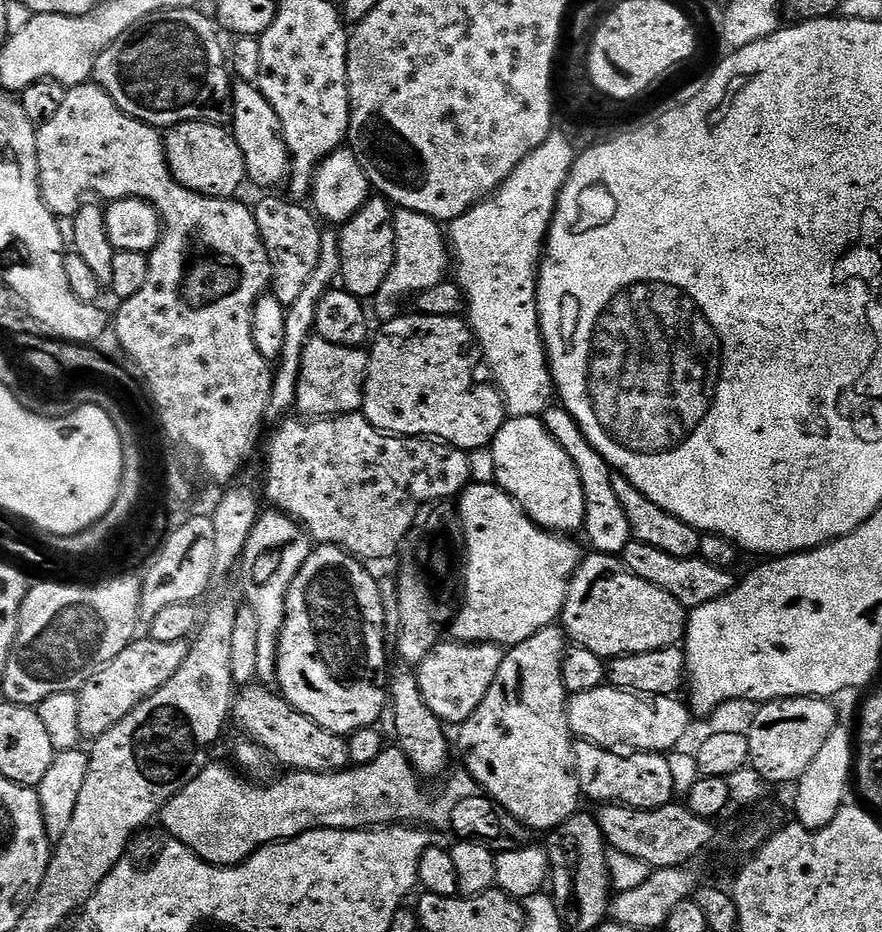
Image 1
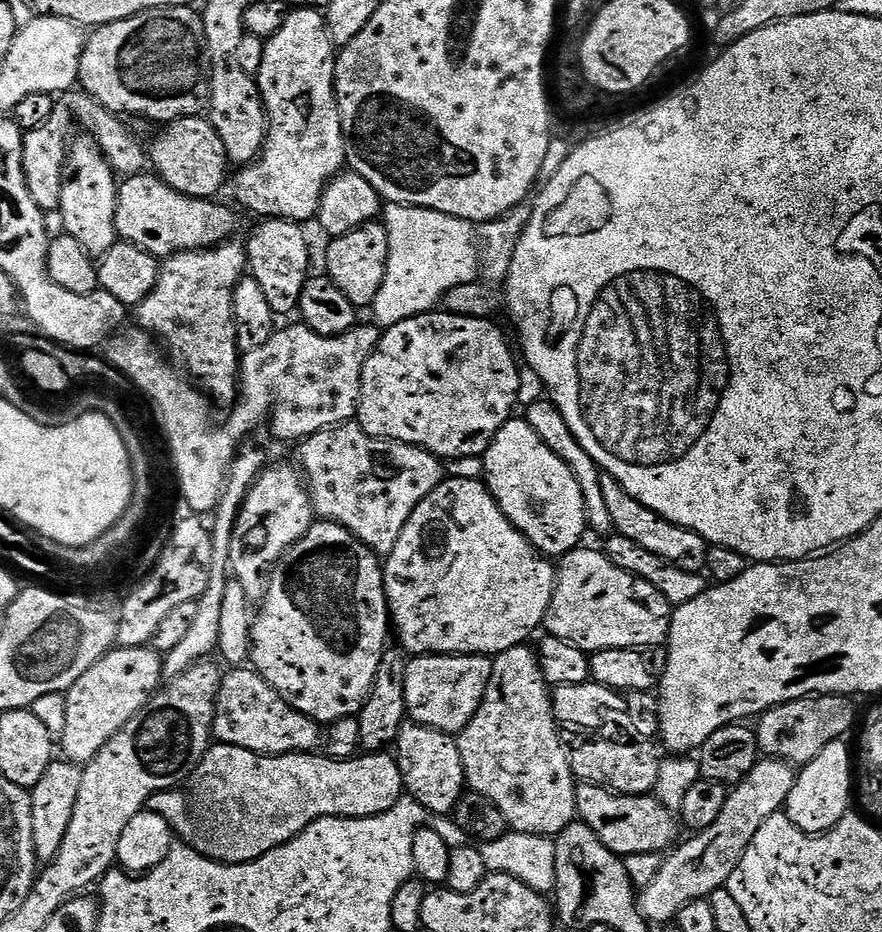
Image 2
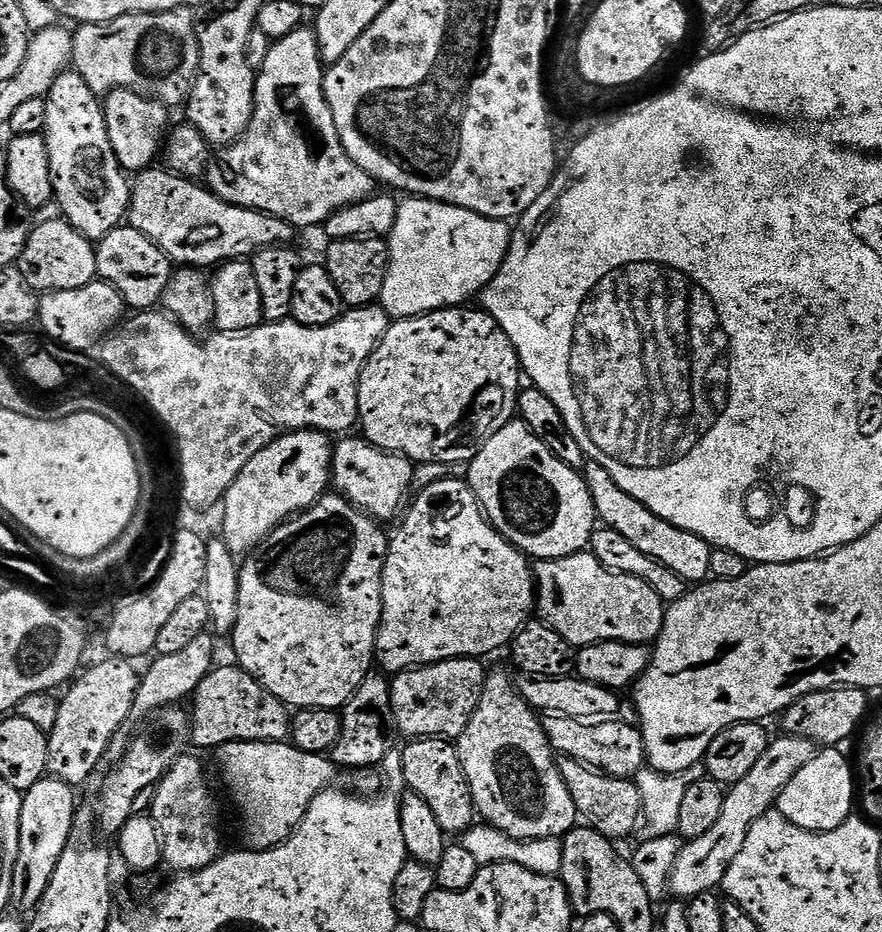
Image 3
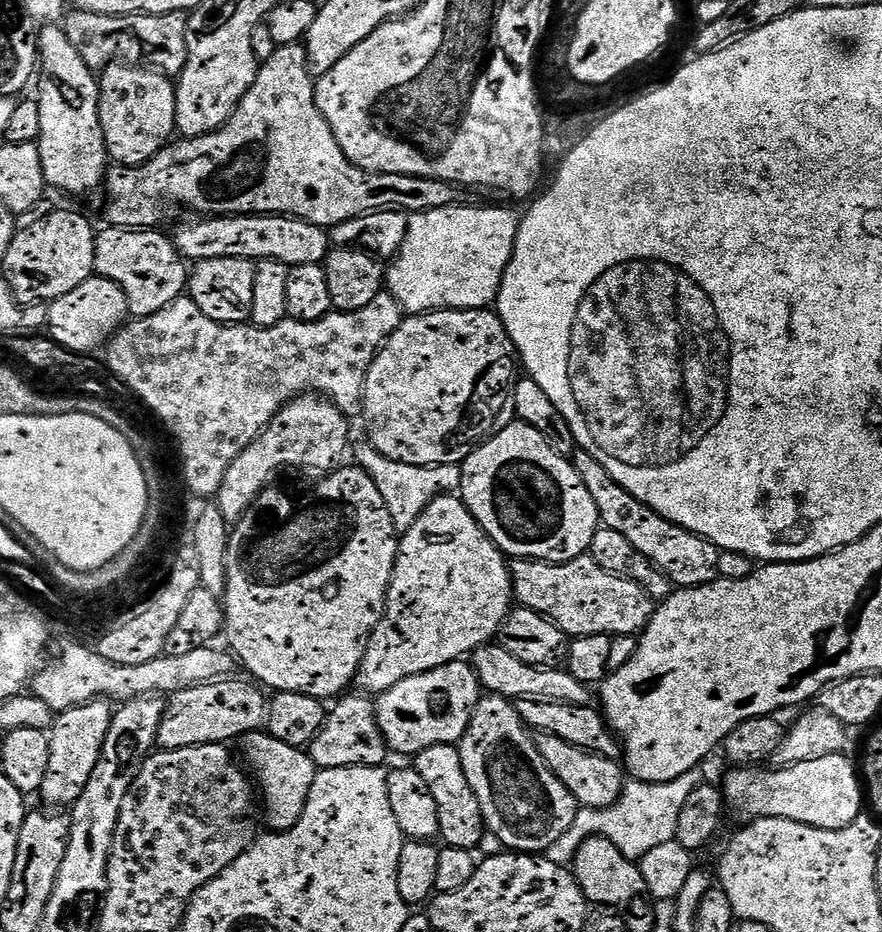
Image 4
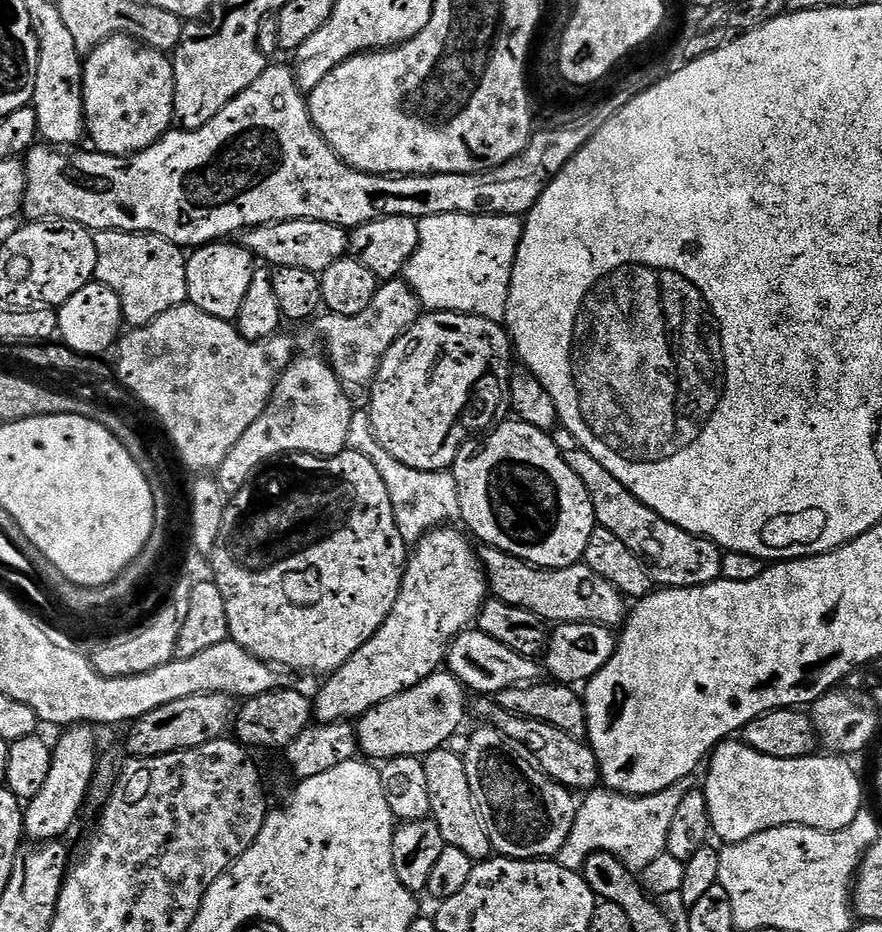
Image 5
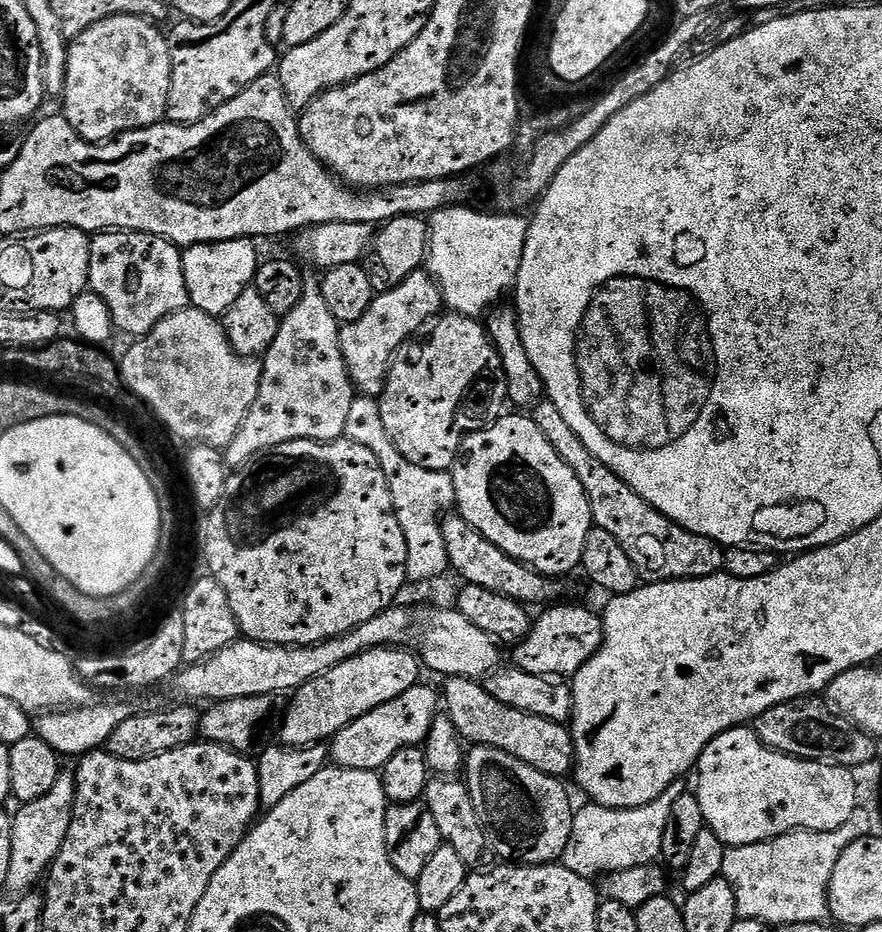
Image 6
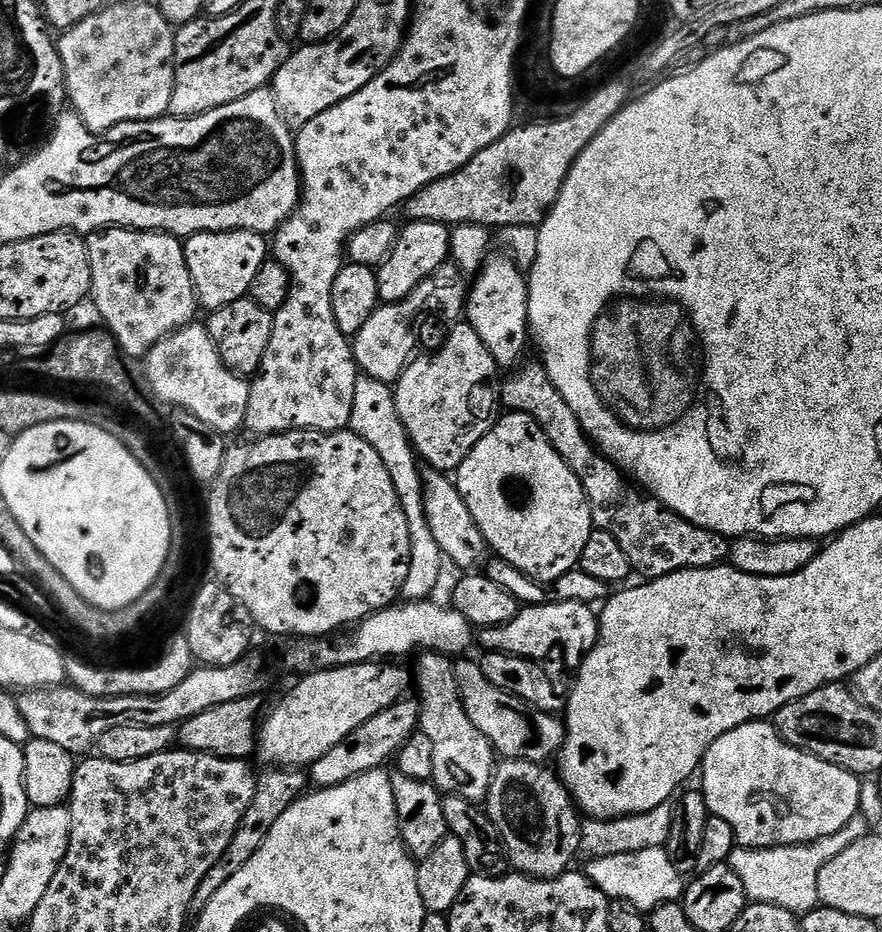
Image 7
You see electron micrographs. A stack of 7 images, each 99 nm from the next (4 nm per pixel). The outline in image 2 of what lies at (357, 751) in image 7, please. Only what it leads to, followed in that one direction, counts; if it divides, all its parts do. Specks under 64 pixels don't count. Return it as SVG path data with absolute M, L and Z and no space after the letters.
M414 656L406 670L406 716L413 724L459 734L474 718L490 682L492 660L486 656Z

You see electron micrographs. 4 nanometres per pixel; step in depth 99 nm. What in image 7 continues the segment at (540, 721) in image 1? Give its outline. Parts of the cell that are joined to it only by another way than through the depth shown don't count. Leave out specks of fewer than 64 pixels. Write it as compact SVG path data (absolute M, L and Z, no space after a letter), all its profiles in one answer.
M501 759L492 772L492 781L488 790L486 811L488 820L494 826L500 843L504 846L504 855L515 871L535 876L538 880L553 880L573 867L572 859L578 856L580 827L582 816L573 799L568 795L563 780L551 767L525 760Z

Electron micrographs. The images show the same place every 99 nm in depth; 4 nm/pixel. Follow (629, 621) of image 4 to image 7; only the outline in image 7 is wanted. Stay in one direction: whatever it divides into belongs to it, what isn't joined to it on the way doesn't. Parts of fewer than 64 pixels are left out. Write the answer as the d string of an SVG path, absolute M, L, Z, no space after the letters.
M425 467L420 473L424 488L424 506L426 523L430 525L430 534L434 534L434 542L442 550L445 561L460 570L476 570L485 563L490 549L484 540L482 530L474 522L474 514L470 514L470 506L462 498L456 488L456 481L451 475L438 471L437 468Z

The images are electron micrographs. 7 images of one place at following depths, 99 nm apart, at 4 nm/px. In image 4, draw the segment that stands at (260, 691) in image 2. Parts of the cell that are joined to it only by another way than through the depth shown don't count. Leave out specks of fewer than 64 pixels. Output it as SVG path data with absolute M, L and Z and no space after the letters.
M248 678L236 679L216 680L212 684L199 684L181 692L171 693L167 697L162 720L158 726L157 745L166 752L179 748L189 748L190 746L202 746L203 744L227 745L228 740L239 741L240 737L247 732L261 731L265 727L270 711L269 697L259 683Z

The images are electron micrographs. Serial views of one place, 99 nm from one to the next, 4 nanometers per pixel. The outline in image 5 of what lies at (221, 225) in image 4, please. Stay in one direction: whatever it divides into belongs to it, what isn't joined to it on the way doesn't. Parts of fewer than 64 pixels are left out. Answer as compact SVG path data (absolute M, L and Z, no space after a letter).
M287 220L247 229L243 233L242 243L244 249L252 253L257 261L273 269L298 266L301 270L319 274L326 270L326 266L331 266L333 262L338 262L343 256L348 255L349 235L349 229L339 228L330 222Z

